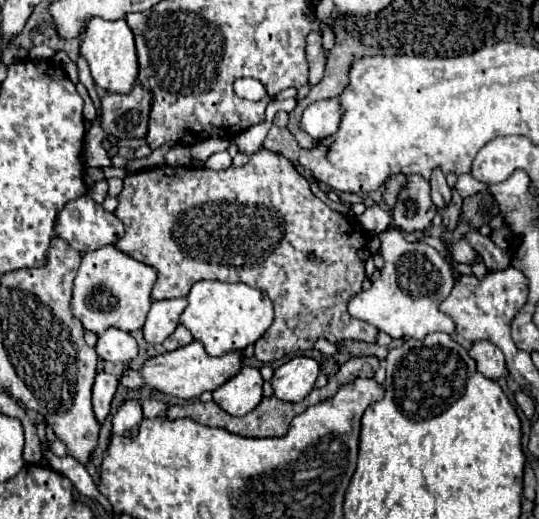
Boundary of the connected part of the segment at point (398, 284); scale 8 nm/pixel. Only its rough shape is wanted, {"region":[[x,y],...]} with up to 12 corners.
{"region":[[380,232],[382,274],[348,312],[394,340],[454,334],[432,246]]}

